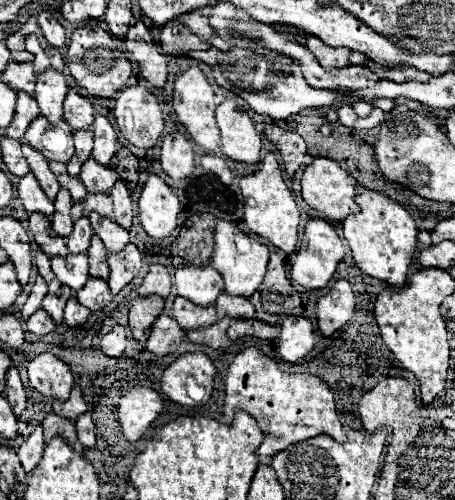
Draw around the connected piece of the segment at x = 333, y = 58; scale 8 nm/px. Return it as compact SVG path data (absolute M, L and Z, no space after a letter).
M310 37L308 43L304 43L304 45L314 53L314 57L318 59L318 63L326 71L340 69L340 67L349 65L350 49L334 49L334 47L328 47L326 43L320 43L320 39L316 39L316 37Z

